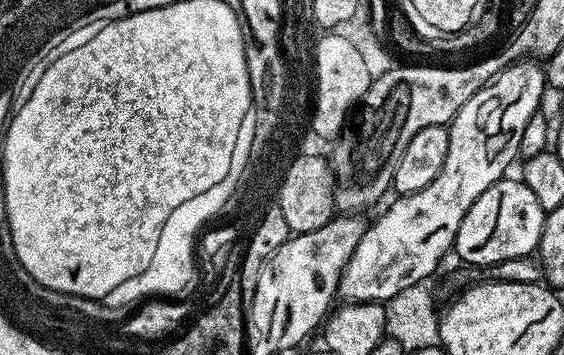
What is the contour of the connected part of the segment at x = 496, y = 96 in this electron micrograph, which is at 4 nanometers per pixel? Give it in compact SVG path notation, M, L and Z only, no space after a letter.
M534 59L518 60L498 74L489 85L476 91L476 95L472 95L472 99L468 99L464 107L460 107L448 126L448 155L444 159L444 167L440 167L440 175L436 175L436 179L432 179L432 183L428 183L428 187L420 191L395 196L395 201L375 221L371 220L367 224L366 233L356 245L356 251L352 251L352 259L346 264L338 284L338 297L343 302L385 303L406 287L437 274L440 259L454 248L454 240L460 231L460 223L464 223L464 215L468 215L468 208L488 187L507 174L506 169L519 156L524 129L528 126L528 121L539 112L542 92L547 92L545 68Z

